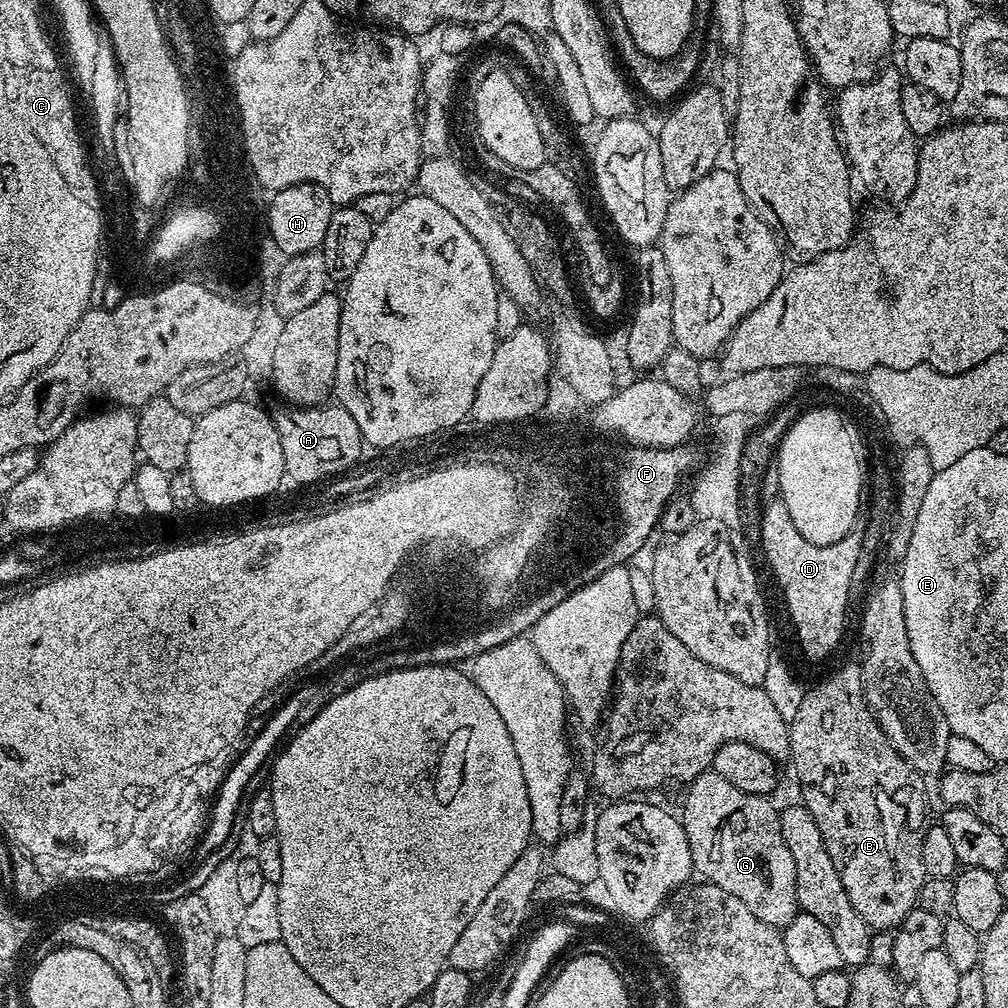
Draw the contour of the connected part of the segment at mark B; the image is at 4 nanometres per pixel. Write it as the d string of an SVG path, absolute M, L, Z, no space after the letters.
M859 667L844 668L833 676L825 678L821 684L816 684L807 689L802 698L801 706L788 726L788 755L790 765L796 771L800 779L800 792L804 807L814 814L814 822L824 839L826 854L830 854L830 862L834 862L834 870L838 870L838 878L842 878L842 886L850 898L850 906L858 910L858 914L873 930L895 930L899 928L904 919L911 914L912 909L917 907L920 892L924 889L924 867L922 866L922 842L926 831L924 824L924 792L916 785L917 777L911 766L903 760L894 750L894 746L886 738L886 734L878 726L878 722L872 716L868 703L864 700L864 679L860 676Z

